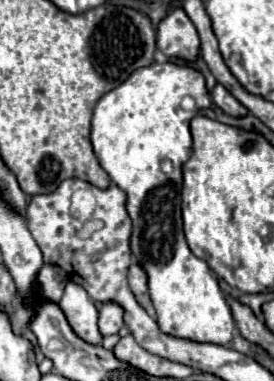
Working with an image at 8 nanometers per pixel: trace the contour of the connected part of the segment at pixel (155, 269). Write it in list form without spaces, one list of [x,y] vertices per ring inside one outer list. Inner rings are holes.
[[[174,61],[140,67],[96,103],[92,145],[112,183],[128,195],[126,209],[134,223],[130,247],[136,261],[148,273],[150,299],[160,329],[178,339],[226,345],[234,333],[232,311],[210,267],[188,249],[180,213],[180,167],[192,149],[190,119],[210,105],[212,99],[206,89],[206,79],[194,67],[180,67]],[[164,159],[172,163],[172,173],[160,171]]]

